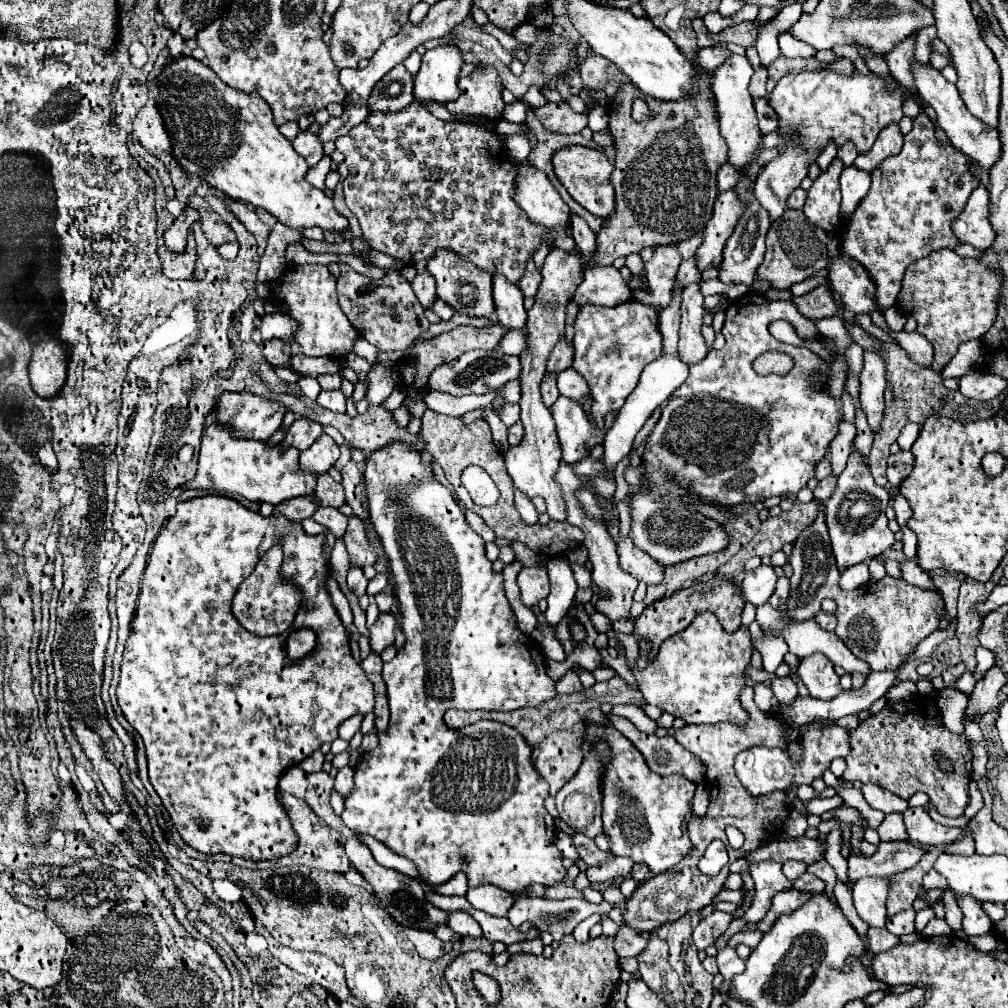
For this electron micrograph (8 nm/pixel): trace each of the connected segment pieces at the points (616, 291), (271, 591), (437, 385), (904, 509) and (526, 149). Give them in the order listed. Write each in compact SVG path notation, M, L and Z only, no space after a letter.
M583 265L583 269L584 282L578 286L572 298L578 306L584 306L584 304L618 306L624 300L632 298L632 292L614 266L598 268L598 266Z
M276 544L266 552L266 556L256 564L254 572L238 586L232 600L232 614L236 620L256 636L274 636L282 634L294 622L296 612L302 604L302 590L280 576L282 570L282 548Z
M470 350L458 356L452 362L438 366L428 376L428 388L438 392L448 392L452 396L466 396L466 394L486 394L488 390L502 388L508 380L520 376L520 362L518 356L506 356L500 350Z
M896 492L896 494L894 494L892 508L894 508L894 512L896 512L896 522L898 522L900 526L906 526L908 518L912 516L912 508L910 508L908 500L906 500L906 498L904 498L900 492Z
M508 136L506 140L506 150L508 150L508 156L512 162L516 164L522 164L526 160L526 156L530 154L530 144L528 144L528 138L526 136Z

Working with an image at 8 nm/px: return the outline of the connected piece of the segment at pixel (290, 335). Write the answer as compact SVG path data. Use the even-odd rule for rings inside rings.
M276 312L272 316L264 316L260 320L258 330L260 330L264 340L266 338L280 338L280 336L284 336L284 338L288 338L292 342L294 340L294 332L298 330L298 326L300 324L292 316L284 314L284 312Z

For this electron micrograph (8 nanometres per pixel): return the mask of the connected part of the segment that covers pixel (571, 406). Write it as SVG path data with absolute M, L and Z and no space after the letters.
M560 396L558 402L552 404L550 412L556 420L558 438L566 464L574 466L582 458L586 458L596 444L602 444L606 430L598 430L596 426L592 426L578 402Z

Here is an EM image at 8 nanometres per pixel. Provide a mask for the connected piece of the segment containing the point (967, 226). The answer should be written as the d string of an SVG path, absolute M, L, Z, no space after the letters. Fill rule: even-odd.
M978 186L970 194L962 214L956 218L956 222L952 222L952 226L954 226L952 230L960 242L972 244L982 250L986 250L994 244L996 230L992 228L992 224L988 220L988 204L990 204L988 190L984 186Z

